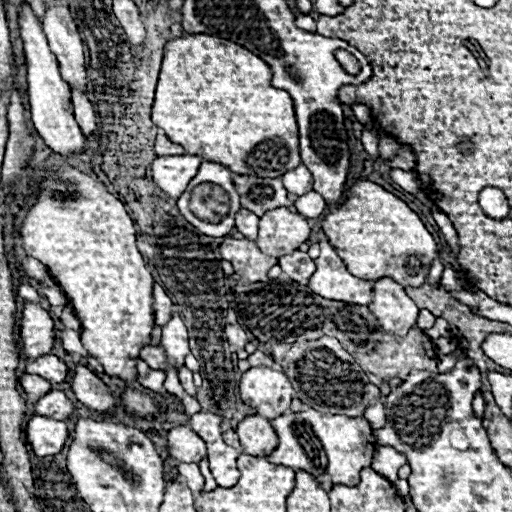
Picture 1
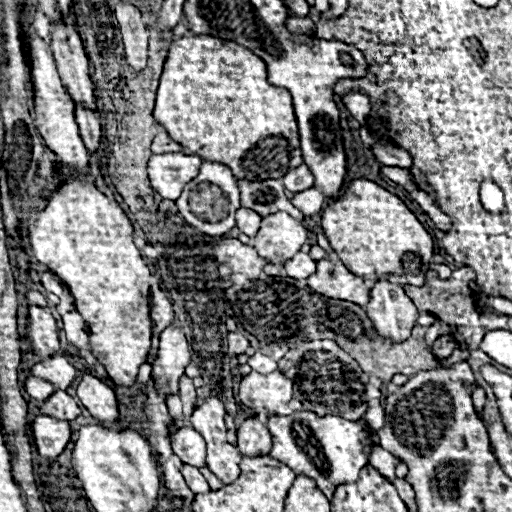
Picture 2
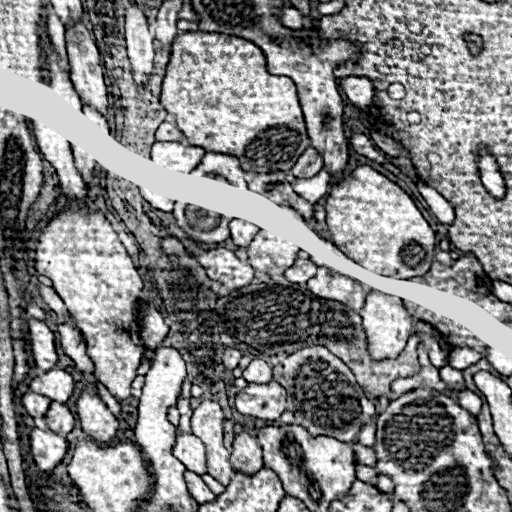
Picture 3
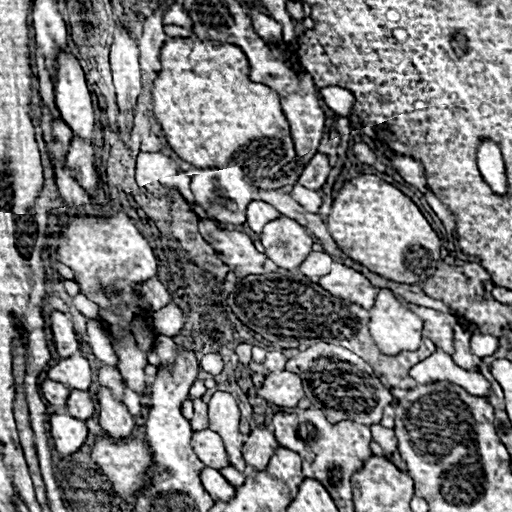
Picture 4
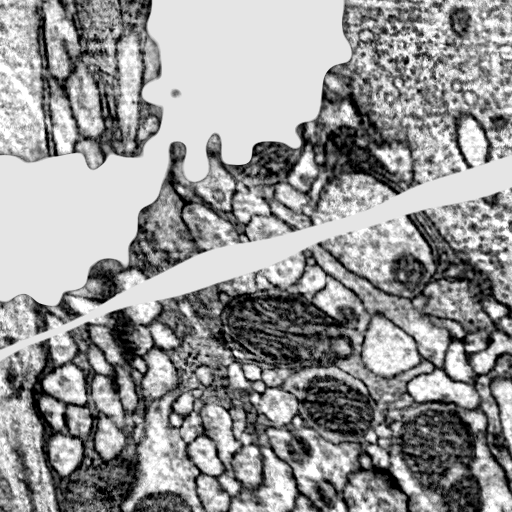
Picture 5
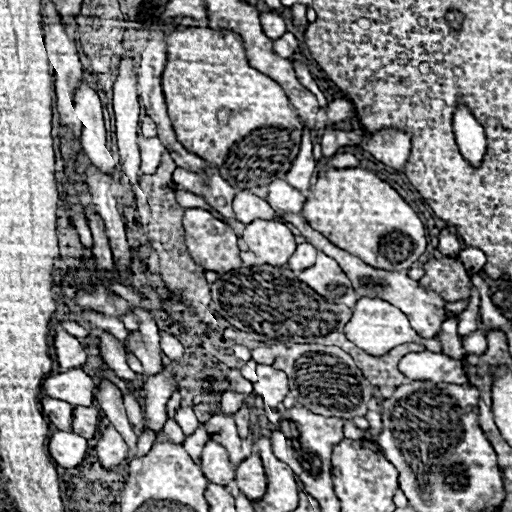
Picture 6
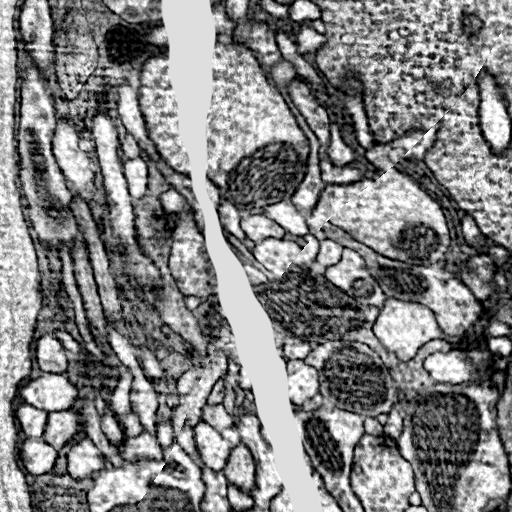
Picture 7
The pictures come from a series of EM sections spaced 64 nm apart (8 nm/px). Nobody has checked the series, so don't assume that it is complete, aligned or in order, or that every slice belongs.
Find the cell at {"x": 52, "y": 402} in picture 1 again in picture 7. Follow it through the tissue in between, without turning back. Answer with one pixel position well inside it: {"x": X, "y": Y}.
{"x": 61, "y": 427}

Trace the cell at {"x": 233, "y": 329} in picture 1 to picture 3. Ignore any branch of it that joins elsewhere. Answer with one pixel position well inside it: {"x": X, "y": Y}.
{"x": 232, "y": 355}

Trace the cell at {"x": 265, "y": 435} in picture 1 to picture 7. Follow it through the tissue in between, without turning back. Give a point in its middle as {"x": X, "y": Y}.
{"x": 240, "y": 470}

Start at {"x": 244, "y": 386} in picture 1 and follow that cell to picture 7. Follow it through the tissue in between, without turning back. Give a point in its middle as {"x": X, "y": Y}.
{"x": 302, "y": 381}

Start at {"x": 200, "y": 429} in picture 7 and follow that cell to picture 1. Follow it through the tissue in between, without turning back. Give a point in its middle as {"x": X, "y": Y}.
{"x": 184, "y": 444}

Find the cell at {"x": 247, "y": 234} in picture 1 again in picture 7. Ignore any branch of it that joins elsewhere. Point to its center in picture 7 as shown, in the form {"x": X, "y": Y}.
{"x": 257, "y": 227}

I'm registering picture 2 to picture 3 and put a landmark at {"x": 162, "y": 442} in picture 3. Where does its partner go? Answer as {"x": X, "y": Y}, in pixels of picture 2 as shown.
{"x": 164, "y": 437}

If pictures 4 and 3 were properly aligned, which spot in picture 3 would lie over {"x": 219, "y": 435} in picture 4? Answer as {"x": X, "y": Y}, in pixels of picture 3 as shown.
{"x": 206, "y": 442}

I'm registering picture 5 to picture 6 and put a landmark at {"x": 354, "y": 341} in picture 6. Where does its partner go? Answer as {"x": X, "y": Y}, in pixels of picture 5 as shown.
{"x": 365, "y": 368}

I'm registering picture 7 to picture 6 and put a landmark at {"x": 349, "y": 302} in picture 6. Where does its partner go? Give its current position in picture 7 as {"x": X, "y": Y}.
{"x": 378, "y": 298}

